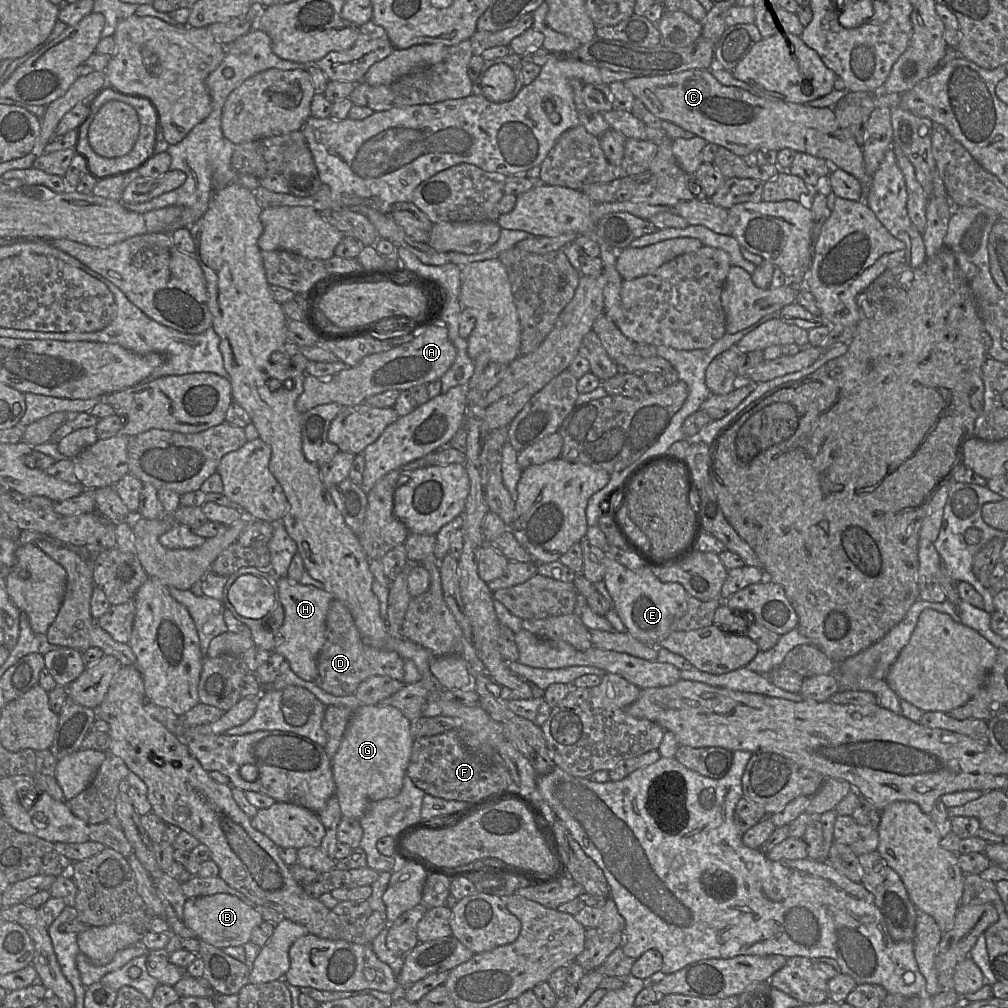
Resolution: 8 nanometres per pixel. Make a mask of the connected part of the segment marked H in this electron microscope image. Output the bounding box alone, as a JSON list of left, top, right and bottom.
[274,577,334,682]

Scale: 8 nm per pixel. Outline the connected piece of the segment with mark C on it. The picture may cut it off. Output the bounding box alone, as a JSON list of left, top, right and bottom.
[623,69,870,187]

